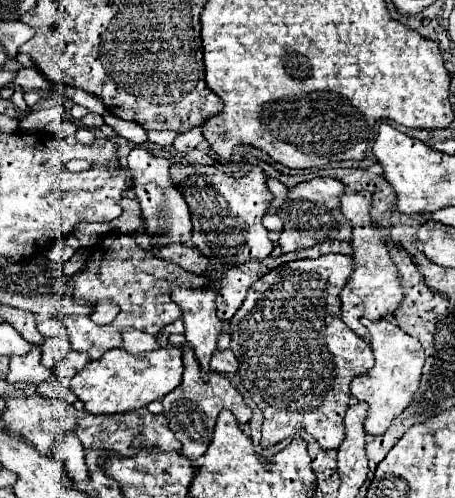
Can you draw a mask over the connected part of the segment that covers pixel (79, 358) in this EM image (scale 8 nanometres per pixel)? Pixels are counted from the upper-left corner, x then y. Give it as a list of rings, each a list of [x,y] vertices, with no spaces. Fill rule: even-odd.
[[[70,350],[70,354],[62,362],[58,362],[58,366],[54,368],[54,376],[56,378],[74,378],[88,364],[88,360],[90,360],[88,354]]]

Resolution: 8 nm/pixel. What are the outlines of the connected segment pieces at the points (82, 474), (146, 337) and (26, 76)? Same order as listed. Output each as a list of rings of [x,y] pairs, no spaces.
[[[66,434],[60,438],[60,442],[54,446],[56,458],[66,466],[70,480],[74,482],[86,482],[88,480],[88,468],[84,460],[84,446],[76,438],[76,434]]]
[[[124,330],[122,334],[122,340],[124,340],[124,350],[130,352],[130,354],[142,354],[146,350],[156,350],[160,348],[160,344],[156,342],[156,336],[152,334],[144,334],[140,330]]]
[[[20,68],[14,76],[14,86],[22,90],[52,90],[52,84],[38,68]]]

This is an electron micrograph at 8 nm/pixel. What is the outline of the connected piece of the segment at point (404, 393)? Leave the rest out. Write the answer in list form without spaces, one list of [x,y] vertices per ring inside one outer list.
[[[364,318],[364,326],[370,332],[368,340],[370,340],[370,348],[376,364],[372,366],[372,370],[368,370],[368,374],[360,374],[352,378],[350,392],[358,400],[370,406],[368,416],[364,420],[364,428],[368,434],[376,436],[390,426],[392,418],[398,416],[408,406],[408,402],[412,402],[412,396],[418,390],[422,366],[424,366],[424,350],[416,338],[408,336],[406,332],[402,332],[398,326],[394,326],[384,318],[380,320]]]

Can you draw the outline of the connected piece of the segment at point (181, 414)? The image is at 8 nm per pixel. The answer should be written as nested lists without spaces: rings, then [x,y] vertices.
[[[182,346],[182,354],[184,354],[184,378],[182,378],[180,386],[176,386],[176,390],[172,390],[172,394],[164,396],[162,404],[164,404],[164,416],[168,418],[170,430],[174,432],[176,440],[180,440],[180,444],[182,444],[182,454],[190,460],[196,460],[206,452],[206,448],[212,440],[216,416],[222,408],[230,410],[240,424],[248,422],[252,412],[246,406],[242,394],[226,378],[226,374],[208,372],[208,378],[204,378],[204,372],[200,370],[196,356],[192,354],[192,348]]]

